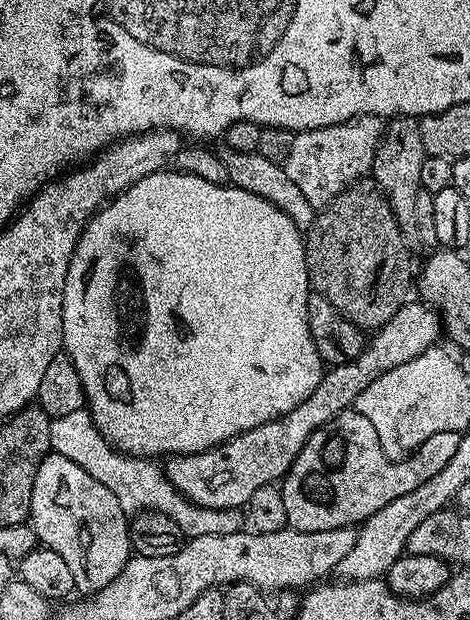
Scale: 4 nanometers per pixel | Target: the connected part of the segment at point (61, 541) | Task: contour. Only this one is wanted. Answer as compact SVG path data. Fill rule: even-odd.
M50 453L39 465L35 473L35 485L31 489L31 509L28 522L31 524L38 540L50 547L67 566L71 568L71 577L75 577L75 588L85 595L93 595L99 589L111 585L119 573L129 563L131 548L129 545L129 520L125 510L115 501L115 493L107 489L107 485L99 485L95 477L83 470L75 461L67 461L67 457Z

